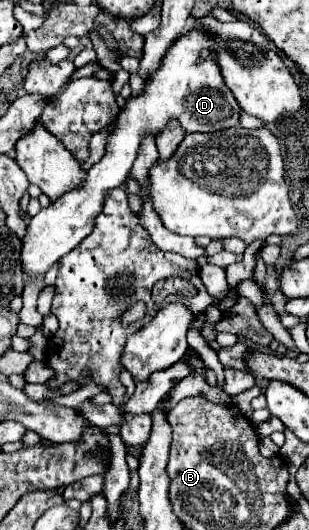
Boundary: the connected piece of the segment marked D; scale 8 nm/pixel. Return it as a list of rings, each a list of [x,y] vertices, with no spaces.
[[[198,28],[190,30],[176,44],[172,44],[164,56],[162,68],[156,70],[152,80],[144,84],[142,94],[128,98],[126,106],[120,110],[116,128],[106,144],[106,152],[102,160],[88,170],[86,182],[78,190],[60,196],[60,200],[52,202],[48,208],[42,208],[36,216],[30,218],[20,252],[22,272],[30,282],[38,276],[44,276],[56,262],[60,262],[62,256],[74,250],[84,240],[84,236],[88,236],[88,232],[92,232],[92,224],[104,202],[104,192],[124,184],[124,176],[130,174],[132,160],[136,160],[140,140],[146,132],[158,134],[170,118],[178,118],[186,132],[216,132],[232,128],[240,122],[240,106],[232,92],[228,92],[220,76],[220,68],[216,68],[214,56],[196,64],[198,54],[212,44],[214,40]]]

